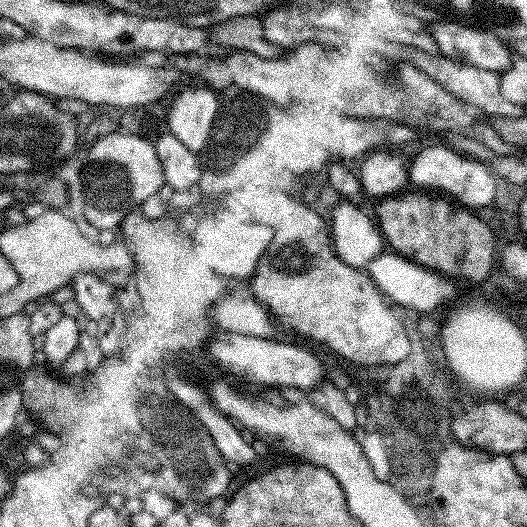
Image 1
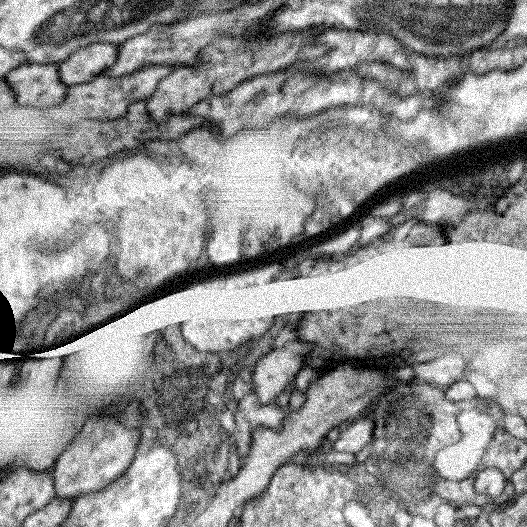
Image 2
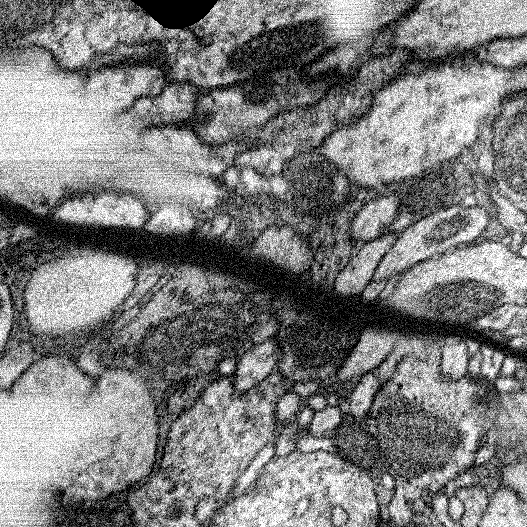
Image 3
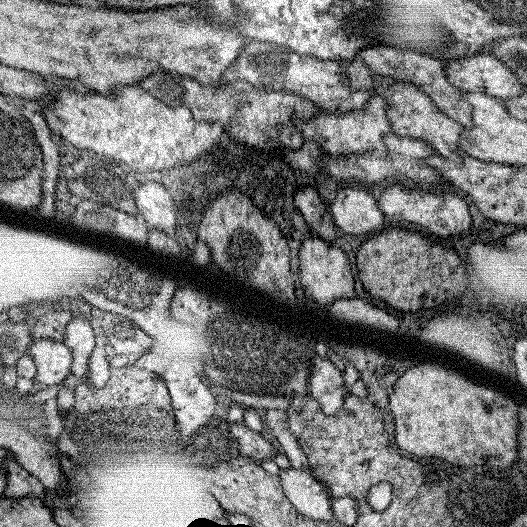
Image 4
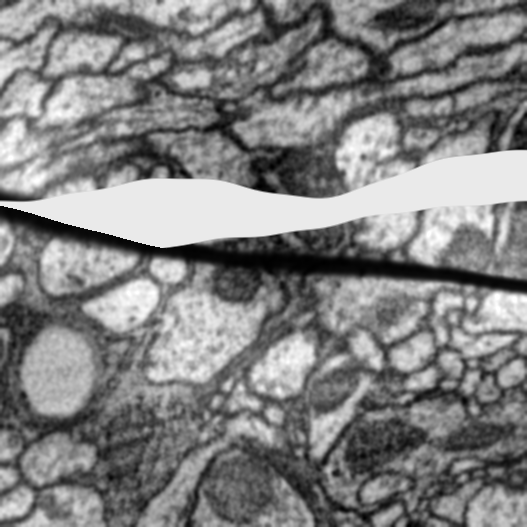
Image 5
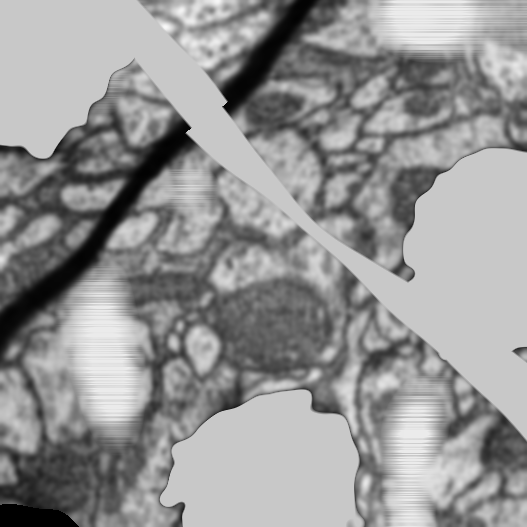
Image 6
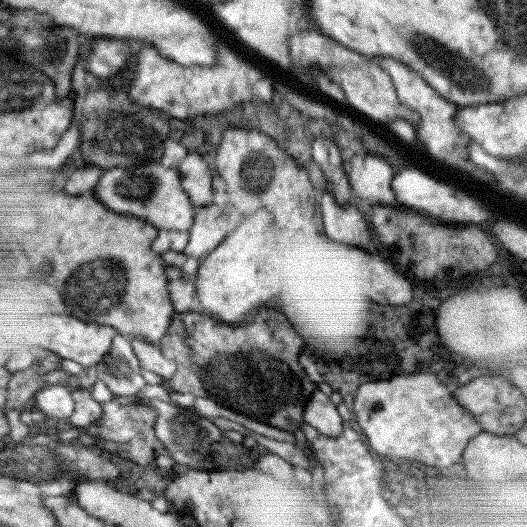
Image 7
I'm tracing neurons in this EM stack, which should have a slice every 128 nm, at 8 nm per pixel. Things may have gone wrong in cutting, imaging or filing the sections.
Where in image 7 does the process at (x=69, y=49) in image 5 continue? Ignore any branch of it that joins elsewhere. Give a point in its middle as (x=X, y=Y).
(x=514, y=128)

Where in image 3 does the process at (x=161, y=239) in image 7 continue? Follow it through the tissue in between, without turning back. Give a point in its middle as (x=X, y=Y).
(x=372, y=292)

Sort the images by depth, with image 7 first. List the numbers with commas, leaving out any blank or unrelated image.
7, 6, 4, 3, 2, 1, 5

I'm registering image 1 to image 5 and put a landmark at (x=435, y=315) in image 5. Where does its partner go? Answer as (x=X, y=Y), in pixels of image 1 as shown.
(x=123, y=268)

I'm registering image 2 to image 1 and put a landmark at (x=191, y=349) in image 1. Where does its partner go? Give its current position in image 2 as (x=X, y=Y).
(x=353, y=348)

